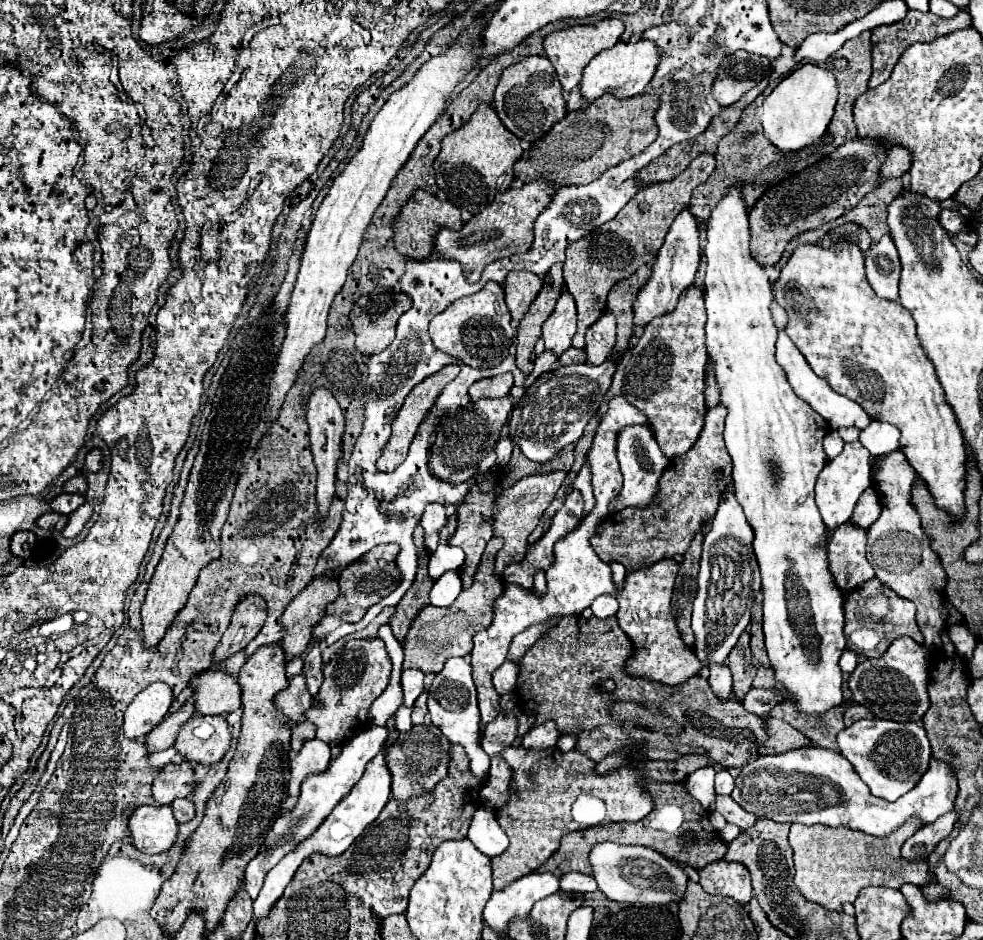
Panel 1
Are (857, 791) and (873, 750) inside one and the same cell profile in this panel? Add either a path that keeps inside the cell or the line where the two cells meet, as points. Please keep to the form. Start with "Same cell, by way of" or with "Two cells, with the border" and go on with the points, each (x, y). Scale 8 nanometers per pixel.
Two cells, with the border (839, 752), (852, 763), (856, 773), (868, 786), (872, 795), (881, 797), (886, 801), (896, 801)

